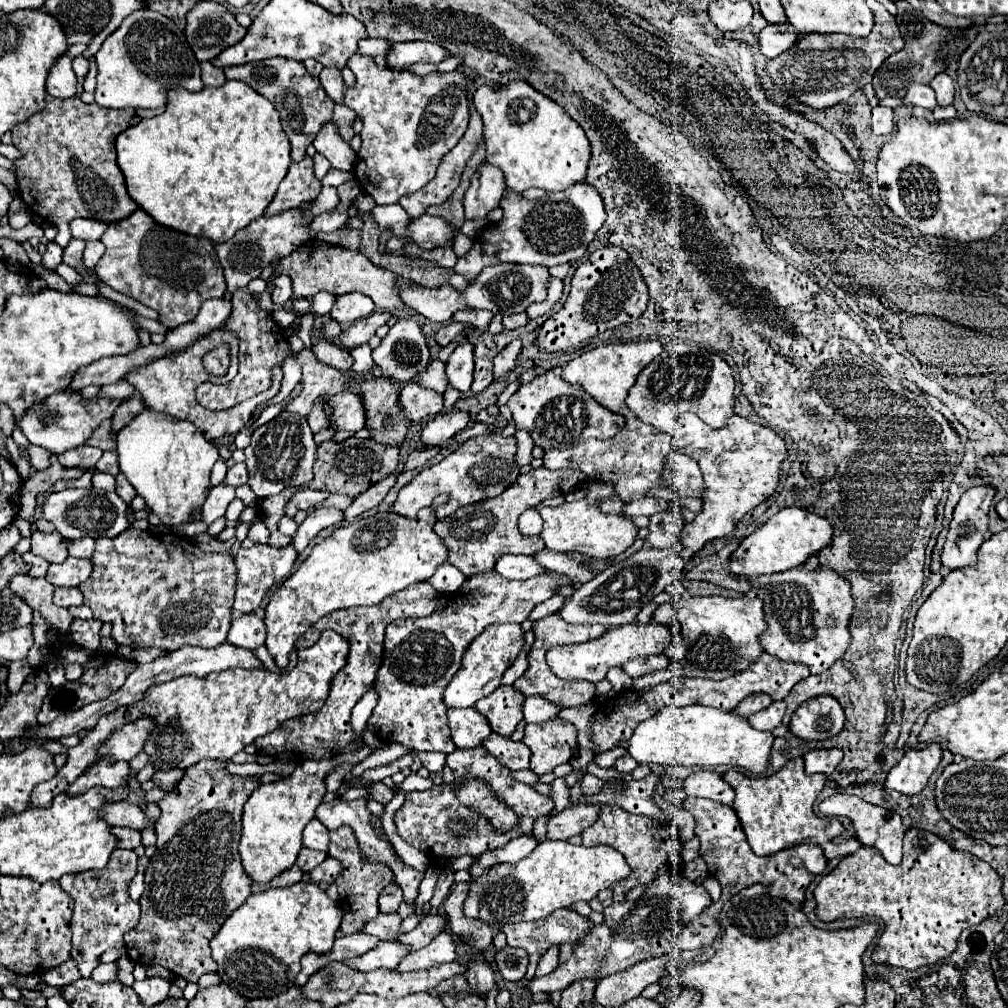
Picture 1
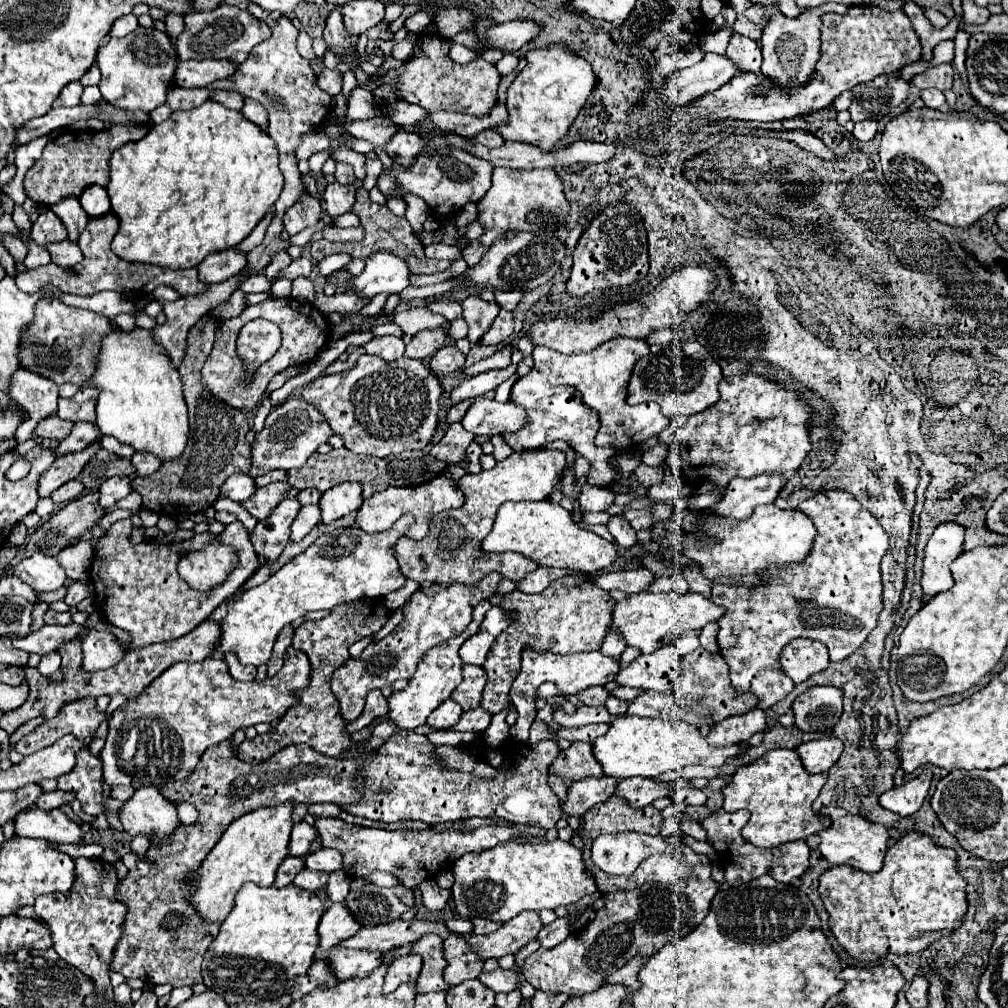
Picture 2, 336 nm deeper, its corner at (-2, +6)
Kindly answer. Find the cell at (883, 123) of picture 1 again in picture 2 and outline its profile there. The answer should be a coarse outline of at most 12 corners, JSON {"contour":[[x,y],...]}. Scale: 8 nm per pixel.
{"contour":[[873,119],[855,123],[853,135],[859,141],[869,141],[877,133]]}

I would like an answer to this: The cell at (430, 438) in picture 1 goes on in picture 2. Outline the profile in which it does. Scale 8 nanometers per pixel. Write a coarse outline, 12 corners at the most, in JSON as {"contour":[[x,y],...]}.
{"contour":[[515,365],[461,381],[451,401],[477,399],[515,373]]}

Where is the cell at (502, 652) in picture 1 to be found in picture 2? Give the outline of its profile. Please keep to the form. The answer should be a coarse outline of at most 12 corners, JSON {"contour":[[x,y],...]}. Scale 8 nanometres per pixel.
{"contour":[[489,601],[469,627],[435,645],[403,691],[389,717],[415,729],[463,681],[459,647],[477,633]]}

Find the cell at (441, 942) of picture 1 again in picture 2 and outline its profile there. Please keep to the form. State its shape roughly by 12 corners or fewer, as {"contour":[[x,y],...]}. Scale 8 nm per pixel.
{"contour":[[421,955],[397,957],[385,975],[383,989],[415,981],[421,971]]}

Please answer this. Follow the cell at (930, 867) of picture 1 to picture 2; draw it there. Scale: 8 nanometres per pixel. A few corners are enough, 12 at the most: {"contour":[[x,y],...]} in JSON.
{"contour":[[921,831],[877,873],[819,879],[829,929],[861,963],[961,927],[957,853]]}

